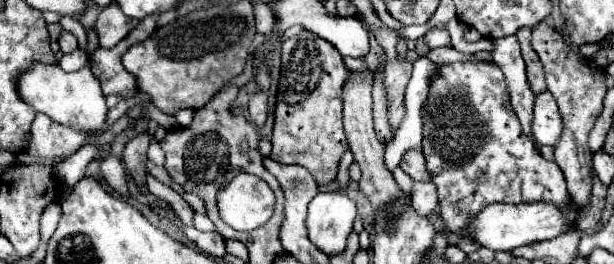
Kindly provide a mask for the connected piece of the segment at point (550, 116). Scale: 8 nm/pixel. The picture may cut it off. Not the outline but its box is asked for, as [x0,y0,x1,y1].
[531,92,561,146]

